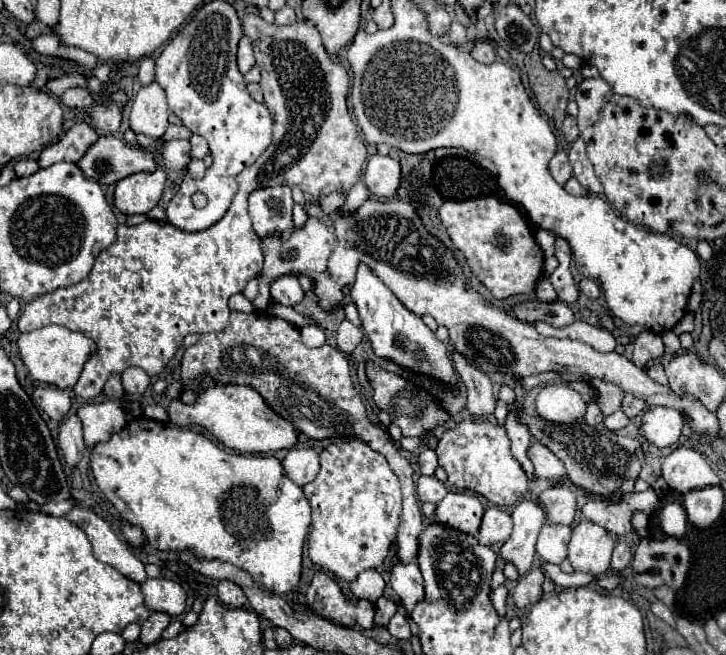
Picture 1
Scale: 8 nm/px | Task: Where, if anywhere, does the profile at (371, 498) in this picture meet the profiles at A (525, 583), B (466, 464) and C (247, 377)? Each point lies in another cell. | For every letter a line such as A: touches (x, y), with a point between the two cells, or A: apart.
A: apart
B: apart
C: touches (393, 472)

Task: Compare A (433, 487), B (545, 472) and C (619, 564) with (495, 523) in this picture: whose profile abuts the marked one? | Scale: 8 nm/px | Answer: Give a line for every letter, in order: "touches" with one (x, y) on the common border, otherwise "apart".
A: apart
B: apart
C: apart

